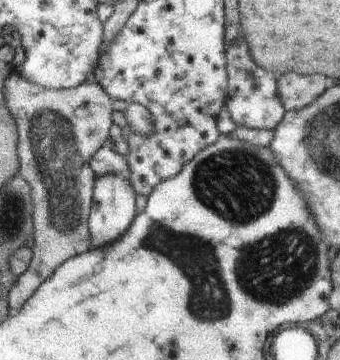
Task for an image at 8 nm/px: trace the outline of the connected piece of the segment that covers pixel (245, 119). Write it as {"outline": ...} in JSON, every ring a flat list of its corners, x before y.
{"outline":[[242,36,235,38,235,42,227,45,227,62,230,73,230,98,227,101,229,116,235,124,257,130,274,130,281,124,283,116,283,102,277,98,277,84,273,72,267,72,267,68,259,68,249,54,250,46,247,46]]}

